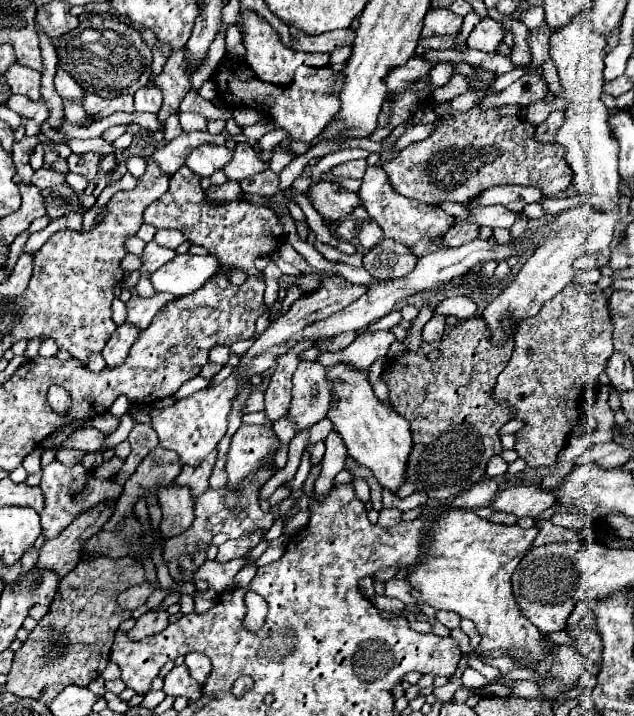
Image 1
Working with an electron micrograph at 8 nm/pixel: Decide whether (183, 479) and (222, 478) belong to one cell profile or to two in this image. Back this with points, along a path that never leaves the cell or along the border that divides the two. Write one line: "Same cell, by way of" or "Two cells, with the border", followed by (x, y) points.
Two cells, with the border (211, 487), (209, 479), (212, 475), (214, 466), (217, 462), (217, 457), (219, 457), (219, 455)

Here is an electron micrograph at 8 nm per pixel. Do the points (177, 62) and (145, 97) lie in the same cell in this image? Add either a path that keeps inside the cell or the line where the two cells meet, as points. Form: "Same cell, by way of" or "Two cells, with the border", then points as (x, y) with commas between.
Two cells, with the border (152, 82), (159, 85), (160, 90), (163, 94), (163, 104), (161, 110), (158, 113)

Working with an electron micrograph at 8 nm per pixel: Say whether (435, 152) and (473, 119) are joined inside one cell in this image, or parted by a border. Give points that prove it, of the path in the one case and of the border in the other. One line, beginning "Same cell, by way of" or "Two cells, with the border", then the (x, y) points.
Same cell, by way of (467, 130)

